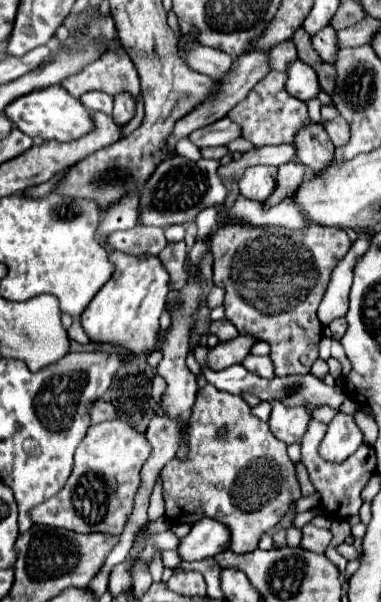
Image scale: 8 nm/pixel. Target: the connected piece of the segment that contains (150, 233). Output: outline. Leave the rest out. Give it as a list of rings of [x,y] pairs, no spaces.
[[[139,224],[125,232],[113,232],[109,236],[109,244],[115,250],[121,250],[125,254],[133,254],[133,256],[153,254],[155,256],[167,246],[167,240],[163,236],[163,228]]]

